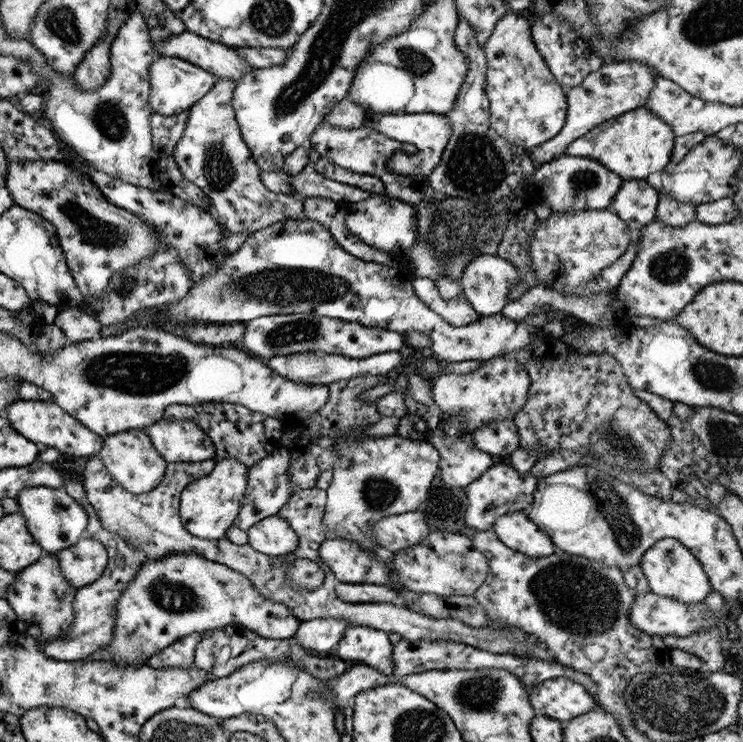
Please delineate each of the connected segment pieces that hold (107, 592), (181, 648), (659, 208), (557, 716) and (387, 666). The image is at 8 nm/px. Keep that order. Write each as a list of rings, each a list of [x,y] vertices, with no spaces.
[[[84,504],[84,508],[87,511],[87,528],[85,528],[83,536],[101,541],[101,545],[105,547],[107,562],[105,562],[105,568],[101,572],[101,576],[95,582],[75,589],[73,621],[71,621],[71,627],[67,629],[65,635],[63,637],[43,639],[43,641],[38,642],[39,650],[45,656],[57,661],[81,661],[82,659],[94,656],[97,650],[111,641],[115,620],[115,601],[125,590],[125,587],[129,585],[131,579],[135,577],[135,573],[141,567],[141,563],[146,561],[143,552],[139,552],[139,550],[134,551],[132,548],[129,548],[128,543],[123,541],[121,535],[117,535],[115,531],[105,529],[99,523],[95,510],[89,509],[89,504]]]
[[[209,631],[187,634],[179,640],[172,641],[163,650],[157,650],[157,654],[151,654],[147,660],[147,666],[153,667],[155,670],[194,666],[193,650],[195,650],[195,644],[203,636],[209,636]]]
[[[657,190],[655,220],[664,226],[682,228],[694,220],[695,206],[691,202],[677,202],[671,196],[667,196],[665,192]]]
[[[567,677],[550,678],[529,687],[528,702],[536,715],[562,723],[570,722],[596,706],[588,690]]]
[[[354,625],[343,630],[335,649],[337,658],[363,664],[378,670],[381,674],[391,675],[391,650],[394,638],[386,632],[363,625]]]

